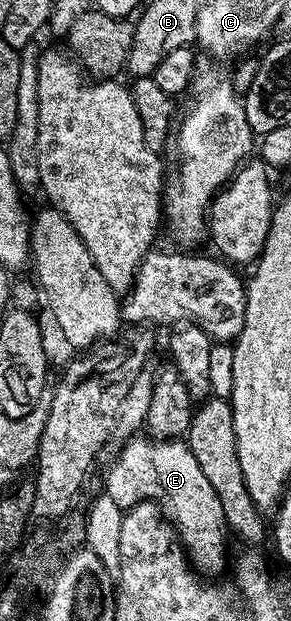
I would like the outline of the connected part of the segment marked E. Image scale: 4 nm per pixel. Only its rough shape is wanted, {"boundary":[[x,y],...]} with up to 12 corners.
{"boundary":[[131,436],[102,489],[155,503],[192,567],[213,569],[229,527],[183,440]]}

